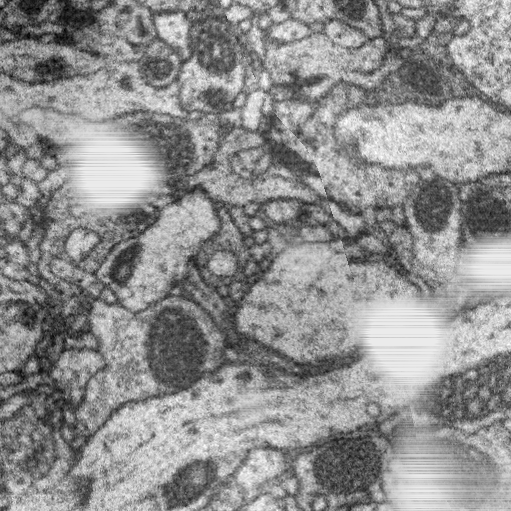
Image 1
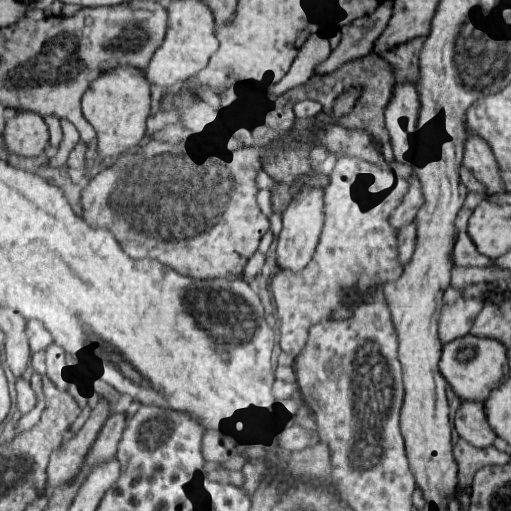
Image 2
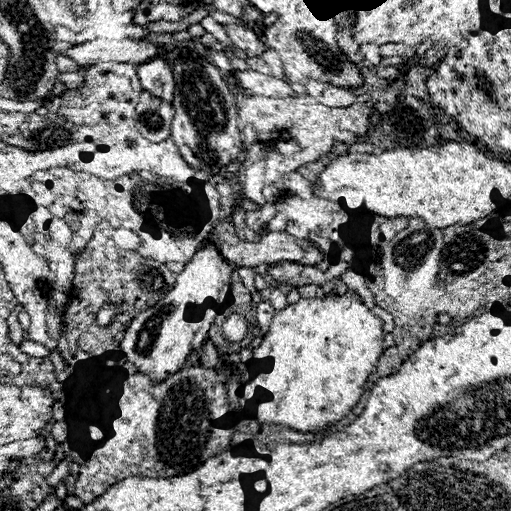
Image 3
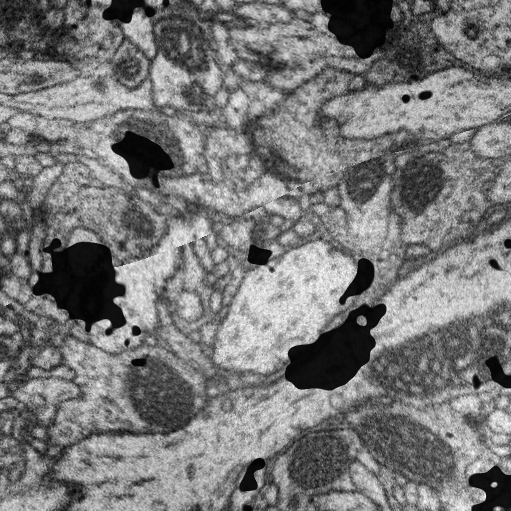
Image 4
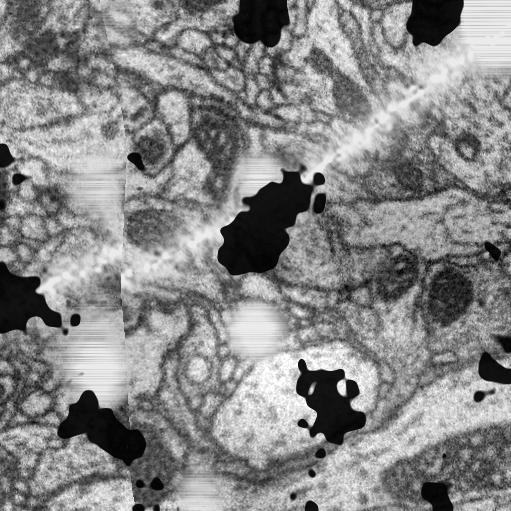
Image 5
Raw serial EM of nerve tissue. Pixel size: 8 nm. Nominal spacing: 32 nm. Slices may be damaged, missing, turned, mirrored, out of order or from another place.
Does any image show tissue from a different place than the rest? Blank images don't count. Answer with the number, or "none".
2

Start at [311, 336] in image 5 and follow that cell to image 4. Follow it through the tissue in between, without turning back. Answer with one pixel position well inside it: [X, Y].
[289, 238]

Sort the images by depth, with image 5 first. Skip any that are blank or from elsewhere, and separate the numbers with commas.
5, 4, 1, 3

